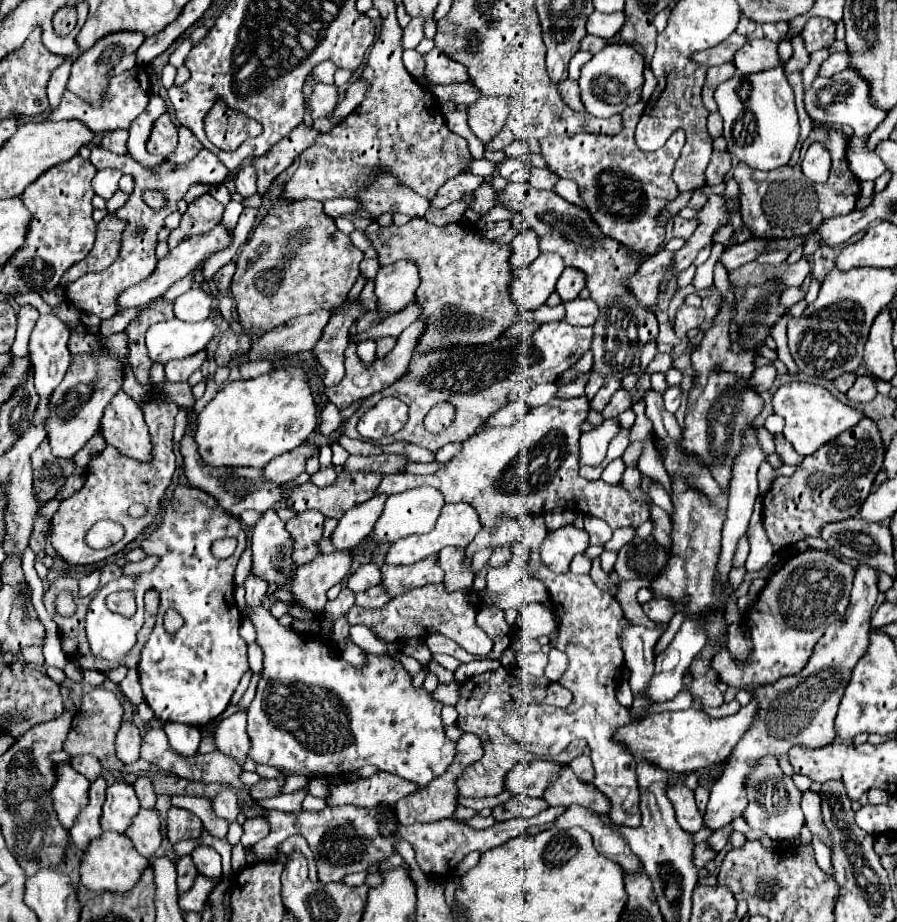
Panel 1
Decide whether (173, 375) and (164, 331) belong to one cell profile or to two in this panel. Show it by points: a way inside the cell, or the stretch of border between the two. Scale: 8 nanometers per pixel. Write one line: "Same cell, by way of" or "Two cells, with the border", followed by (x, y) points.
Two cells, with the border (165, 365), (167, 362), (173, 361), (174, 359), (188, 358), (193, 354), (200, 353), (201, 350), (206, 350)

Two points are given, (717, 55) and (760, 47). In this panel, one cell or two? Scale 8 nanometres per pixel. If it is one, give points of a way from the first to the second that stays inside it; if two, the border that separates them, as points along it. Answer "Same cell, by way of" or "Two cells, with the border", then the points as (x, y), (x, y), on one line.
Two cells, with the border (733, 63), (734, 55), (737, 53), (737, 50), (740, 50), (743, 46), (745, 46), (747, 42), (749, 42), (749, 40), (752, 39)

